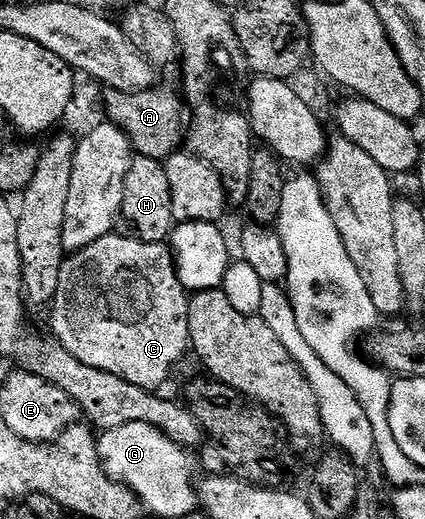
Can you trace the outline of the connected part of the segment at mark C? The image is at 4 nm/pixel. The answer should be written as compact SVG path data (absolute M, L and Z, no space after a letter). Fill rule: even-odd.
M120 233L102 236L102 240L94 240L94 244L65 257L58 276L58 292L50 303L51 333L74 360L82 360L82 364L90 364L90 368L122 376L122 380L130 380L130 384L138 384L138 388L156 392L167 380L168 373L179 364L180 357L189 353L190 294L181 284L176 260L164 242L143 242L138 237Z

